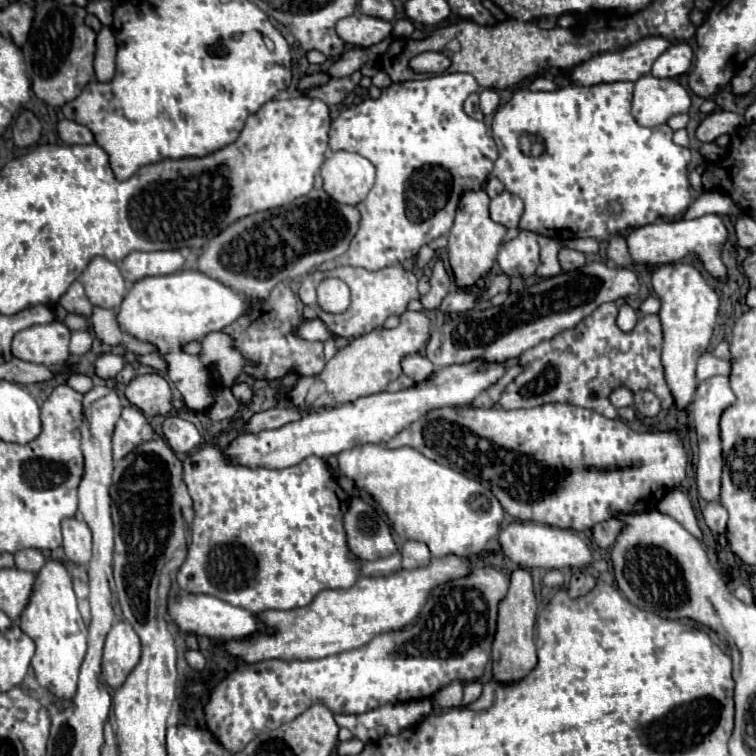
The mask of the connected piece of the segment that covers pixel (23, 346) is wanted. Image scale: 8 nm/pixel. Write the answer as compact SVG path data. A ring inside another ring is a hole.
M62 322L30 326L12 340L12 354L34 364L64 364L70 356L70 330Z

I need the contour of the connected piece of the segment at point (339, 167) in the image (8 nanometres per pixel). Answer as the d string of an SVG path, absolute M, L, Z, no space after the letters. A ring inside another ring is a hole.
M334 152L320 168L326 194L340 204L358 204L374 186L374 166L352 152Z

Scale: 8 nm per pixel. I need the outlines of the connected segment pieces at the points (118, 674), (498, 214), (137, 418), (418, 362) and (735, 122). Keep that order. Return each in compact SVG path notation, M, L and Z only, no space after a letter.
M116 622L104 644L102 678L110 688L124 684L126 676L140 660L140 638L130 622Z
M504 190L490 202L490 218L506 228L516 228L522 208L524 208L522 200Z
M126 406L122 412L124 416L118 420L112 436L114 462L118 462L120 458L124 458L124 454L140 446L140 442L146 442L148 438L152 438L152 426L148 424L146 416L138 408Z
M410 354L402 362L402 372L408 378L412 378L414 382L422 382L422 380L426 380L434 372L434 364L426 356L422 356L422 354Z
M712 112L708 114L696 130L700 142L714 142L720 134L734 134L744 126L744 118L734 112Z

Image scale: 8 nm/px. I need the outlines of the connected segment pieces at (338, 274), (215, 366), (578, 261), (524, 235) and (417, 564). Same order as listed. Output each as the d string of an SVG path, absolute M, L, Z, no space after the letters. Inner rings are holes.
M342 266L342 268L334 268L330 272L308 274L302 280L298 296L304 302L304 306L310 306L318 314L318 318L326 324L326 328L336 338L348 338L348 340L352 340L352 338L358 338L358 336L374 330L374 328L380 328L386 322L388 316L400 316L400 314L404 314L408 302L418 298L416 282L418 282L416 276L410 270L404 270L402 266L390 266L390 268L378 270L378 272L368 272L364 268L352 268L352 266ZM326 276L340 278L340 280L344 280L350 286L352 302L350 302L348 310L342 312L342 314L328 314L324 310L320 310L318 304L316 304L316 284L320 280L324 280Z
M212 332L202 340L200 360L214 370L214 376L220 386L228 388L250 364L244 354L234 346L234 338L226 332Z
M562 248L560 254L558 254L558 260L560 260L560 266L564 272L570 272L570 270L576 270L584 264L584 254L578 252L578 250L570 250L570 248Z
M522 230L514 240L506 242L498 252L498 264L508 276L528 278L536 272L538 258L538 242L536 234Z
M406 542L400 550L402 554L402 568L404 570L416 570L422 566L428 566L432 554L428 550L428 546L424 546L422 542Z

